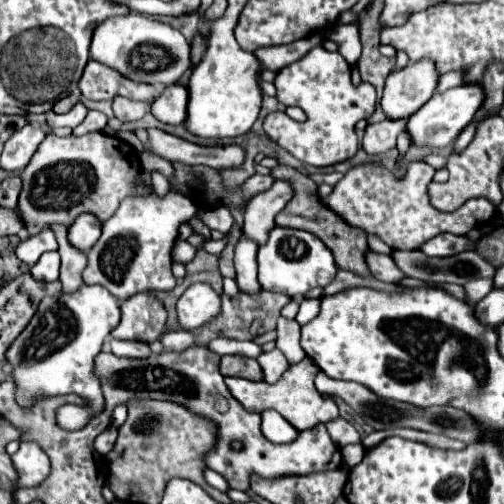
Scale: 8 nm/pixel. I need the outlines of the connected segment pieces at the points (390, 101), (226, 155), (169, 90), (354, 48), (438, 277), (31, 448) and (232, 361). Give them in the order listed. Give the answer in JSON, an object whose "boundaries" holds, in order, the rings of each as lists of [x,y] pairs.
{"boundaries":[[[[432,60],[410,62],[402,70],[390,72],[380,100],[388,118],[408,118],[422,108],[438,86],[438,70]]],[[[148,130],[150,134],[150,150],[154,154],[170,160],[182,162],[188,166],[208,166],[216,172],[238,168],[244,164],[246,150],[238,144],[226,146],[198,146],[178,136],[172,136],[164,130]]],[[[180,84],[166,86],[152,104],[152,114],[164,124],[182,124],[186,120],[188,90]]],[[[340,24],[328,32],[328,38],[338,42],[340,54],[348,64],[356,64],[360,56],[360,26],[356,24]]],[[[392,252],[394,264],[404,276],[428,284],[460,284],[474,278],[494,276],[494,266],[476,252],[464,252],[450,258],[426,258],[424,252]]],[[[20,442],[20,450],[12,456],[18,470],[18,484],[22,488],[38,486],[50,474],[50,460],[44,458],[44,450],[34,442]]],[[[222,356],[220,374],[246,378],[246,380],[254,380],[254,382],[262,380],[262,368],[258,366],[258,362],[248,360],[248,358],[240,358],[240,356]]]]}

